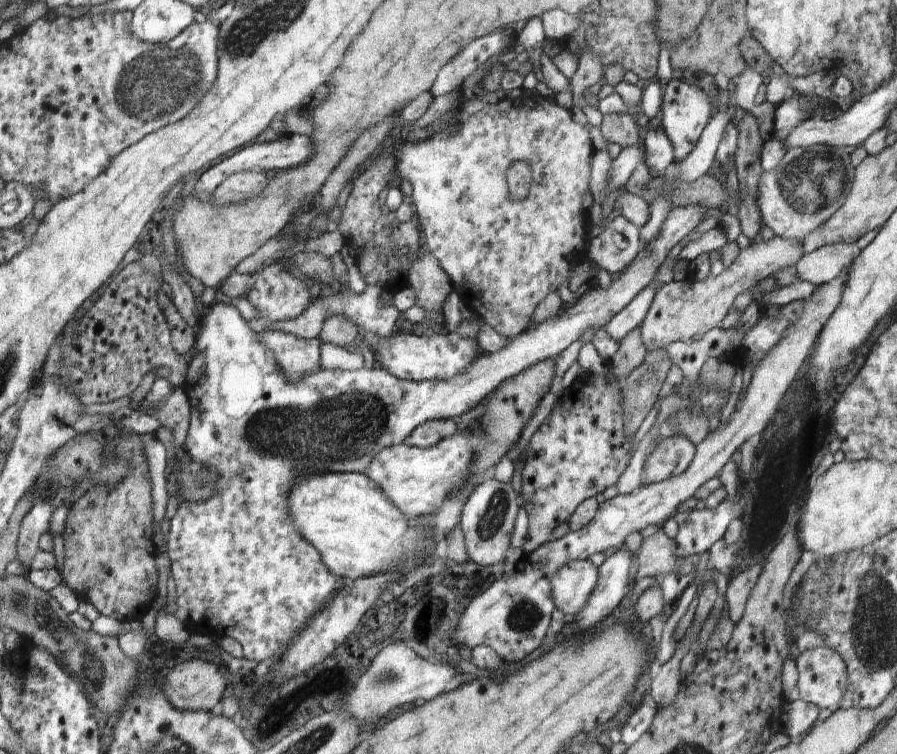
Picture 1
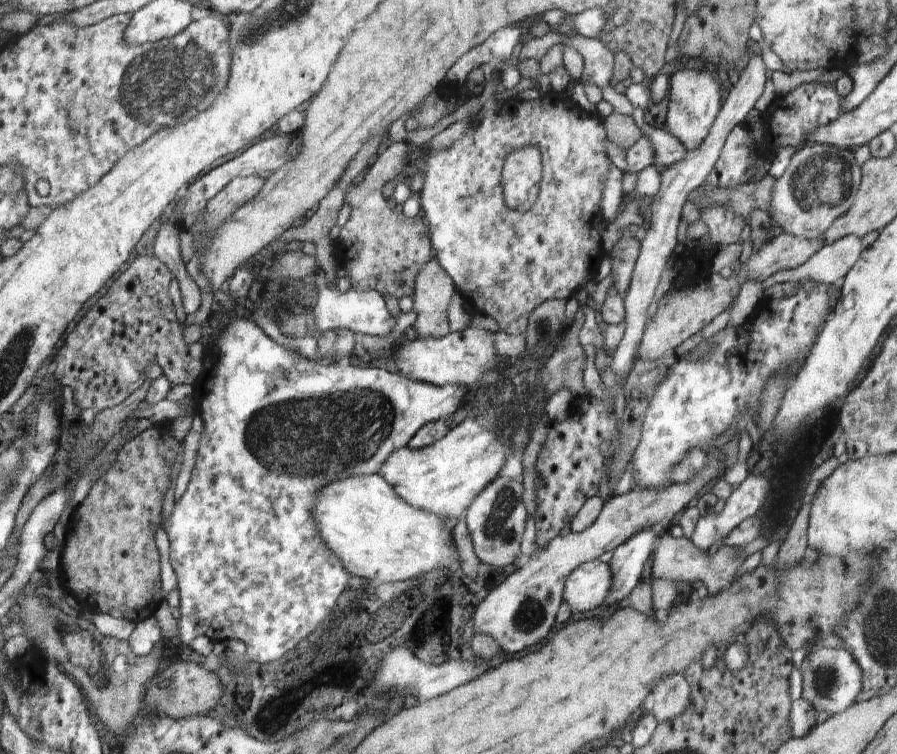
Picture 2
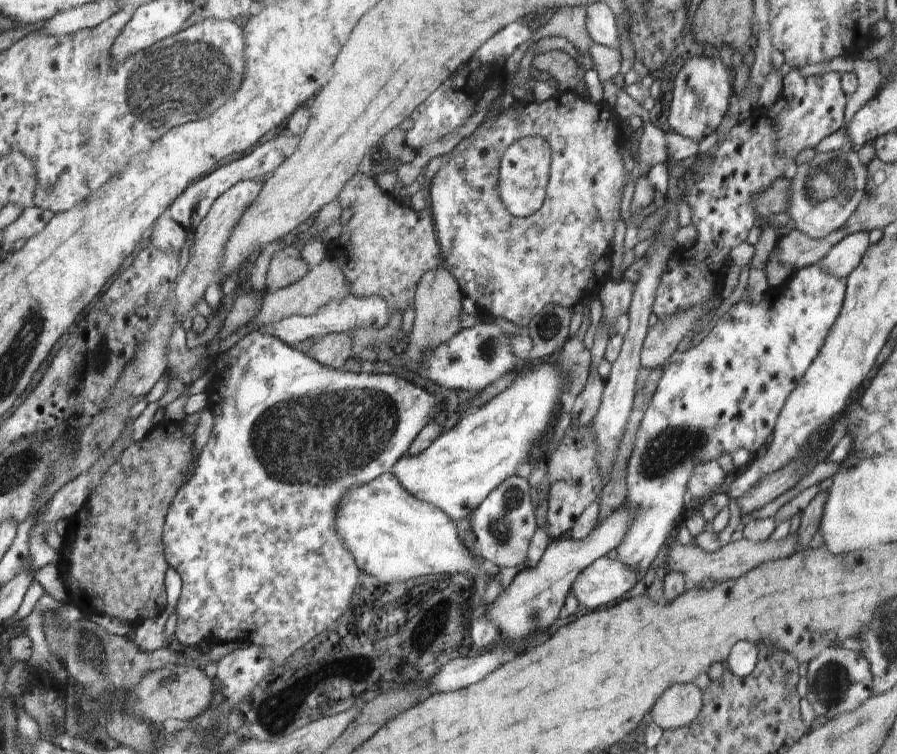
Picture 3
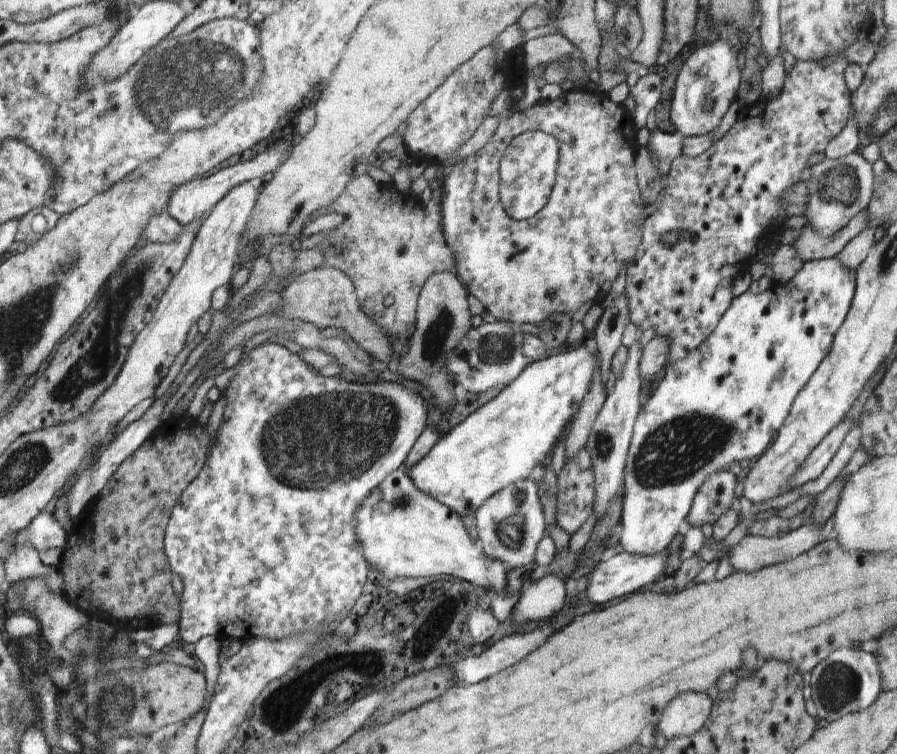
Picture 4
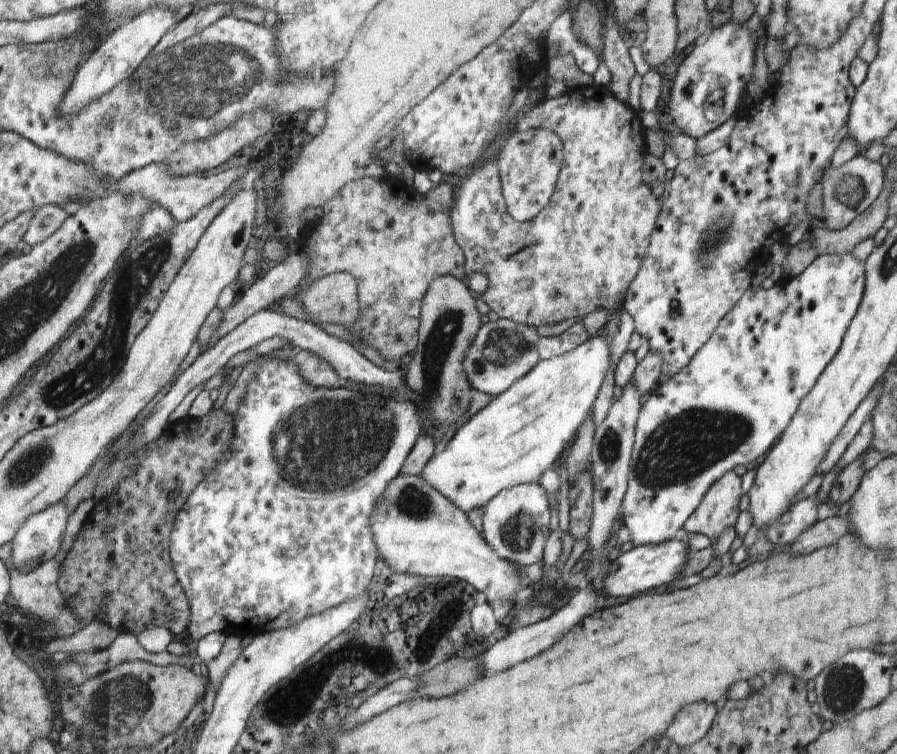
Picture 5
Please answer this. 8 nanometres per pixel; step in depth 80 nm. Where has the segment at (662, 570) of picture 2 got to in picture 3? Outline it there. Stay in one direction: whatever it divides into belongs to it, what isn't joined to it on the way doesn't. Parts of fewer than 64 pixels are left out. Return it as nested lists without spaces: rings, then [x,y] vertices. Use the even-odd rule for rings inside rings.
[[[798,530],[792,535],[782,538],[782,540],[760,540],[752,542],[746,538],[736,536],[733,541],[718,551],[708,553],[695,544],[672,544],[668,558],[666,558],[666,569],[675,572],[684,572],[684,580],[687,586],[700,586],[701,581],[716,580],[716,582],[726,582],[726,580],[736,580],[738,576],[743,576],[749,571],[758,568],[765,562],[785,559],[798,551]]]

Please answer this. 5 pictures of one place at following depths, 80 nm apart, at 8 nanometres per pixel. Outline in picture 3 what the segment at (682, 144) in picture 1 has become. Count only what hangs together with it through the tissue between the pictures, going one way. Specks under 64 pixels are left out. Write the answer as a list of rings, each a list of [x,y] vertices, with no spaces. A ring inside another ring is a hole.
[[[695,56],[680,68],[674,80],[674,96],[670,104],[670,116],[668,116],[671,131],[702,141],[717,130],[733,98],[733,73],[727,68],[721,58],[705,56]]]

